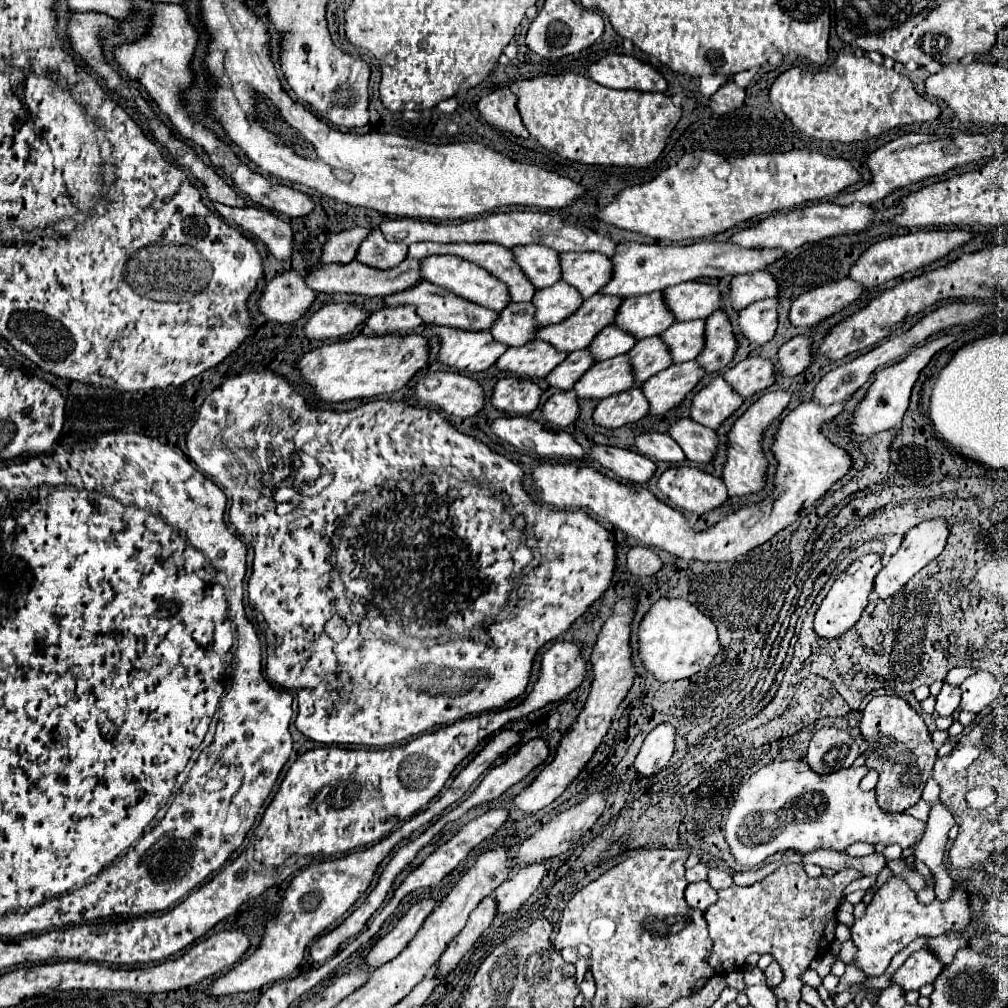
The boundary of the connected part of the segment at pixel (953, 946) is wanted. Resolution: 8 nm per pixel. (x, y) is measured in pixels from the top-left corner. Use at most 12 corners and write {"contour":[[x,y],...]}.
{"contour":[[965,930],[931,938],[927,948],[949,966],[969,944]]}

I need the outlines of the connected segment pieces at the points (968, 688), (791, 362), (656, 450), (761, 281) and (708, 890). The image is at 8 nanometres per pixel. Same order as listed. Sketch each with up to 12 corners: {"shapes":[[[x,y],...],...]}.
{"shapes":[[[989,672],[961,684],[961,710],[981,712],[999,696]],[[795,336],[779,350],[783,376],[811,362],[811,340]],[[659,432],[635,438],[639,454],[679,464],[683,450],[673,438]],[[769,272],[733,276],[729,300],[735,310],[777,294]],[[693,882],[685,890],[689,906],[705,912],[717,900],[709,882]]]}

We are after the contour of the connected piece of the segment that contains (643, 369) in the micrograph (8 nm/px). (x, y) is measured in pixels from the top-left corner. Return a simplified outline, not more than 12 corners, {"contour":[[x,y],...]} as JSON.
{"contour":[[659,336],[637,340],[627,356],[637,382],[671,366]]}

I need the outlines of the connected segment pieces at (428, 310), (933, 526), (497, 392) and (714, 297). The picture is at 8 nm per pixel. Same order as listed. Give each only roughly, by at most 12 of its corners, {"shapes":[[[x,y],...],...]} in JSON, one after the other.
{"shapes":[[[425,280],[385,296],[425,324],[487,330],[497,312]],[[943,518],[913,526],[875,578],[893,596],[935,560],[949,538]],[[503,378],[491,404],[507,414],[531,414],[541,388],[527,378]],[[681,282],[663,292],[675,320],[707,318],[719,290]]]}

